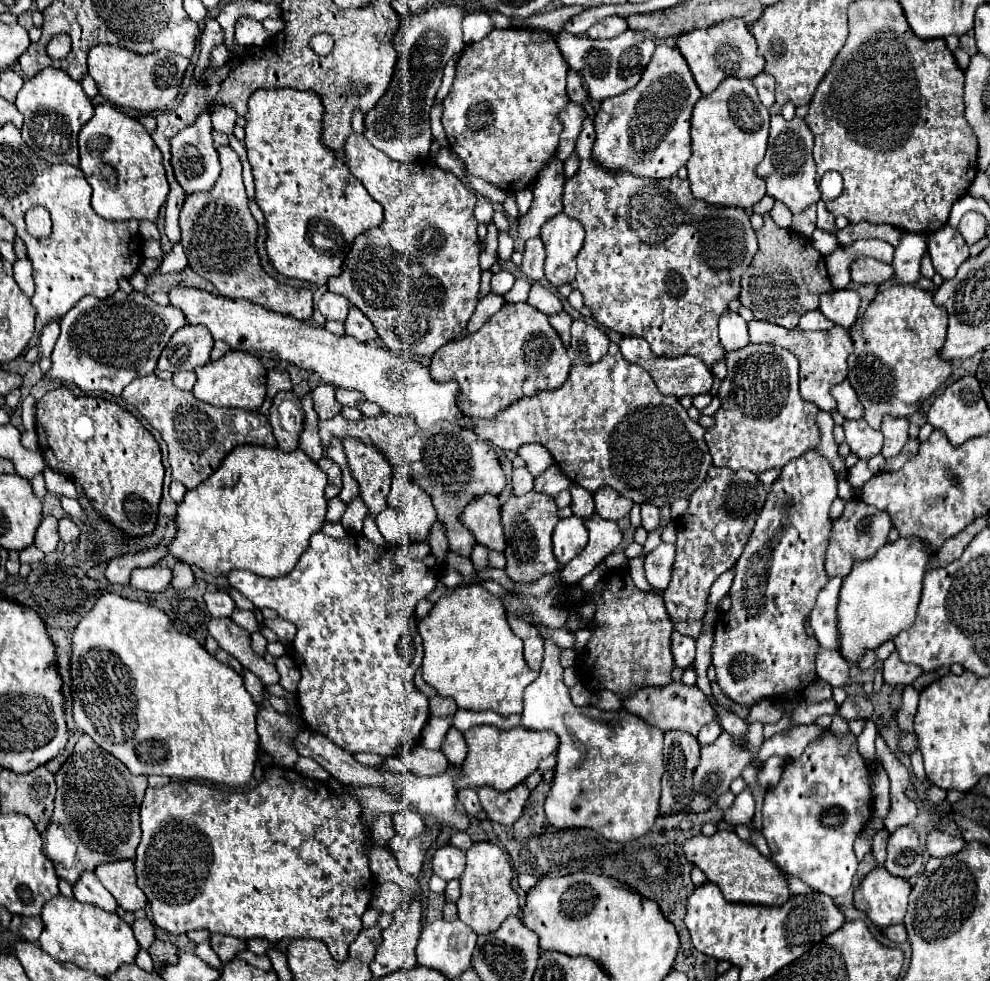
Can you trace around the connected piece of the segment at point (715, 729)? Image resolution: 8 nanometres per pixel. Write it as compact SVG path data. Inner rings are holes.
M711 720L707 726L701 728L701 732L699 732L699 736L697 736L699 744L701 744L701 746L705 746L705 744L713 744L713 742L719 738L721 730L723 730L721 724L719 724L717 720Z

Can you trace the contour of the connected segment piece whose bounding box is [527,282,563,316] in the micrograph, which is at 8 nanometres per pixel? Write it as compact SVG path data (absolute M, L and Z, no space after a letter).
M537 282L531 284L531 292L529 292L529 300L527 300L527 302L529 302L533 308L537 308L539 312L547 314L547 316L557 314L557 312L563 310L561 300L559 300L553 292L549 292L549 290L543 288L541 284L537 284Z

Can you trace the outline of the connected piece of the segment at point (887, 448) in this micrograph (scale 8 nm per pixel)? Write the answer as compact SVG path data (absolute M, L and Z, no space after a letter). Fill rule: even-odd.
M885 416L883 424L881 424L881 432L883 432L883 436L885 436L885 444L883 444L881 454L883 454L885 458L895 458L895 456L901 452L901 448L903 448L905 442L909 440L907 428L909 428L907 418Z

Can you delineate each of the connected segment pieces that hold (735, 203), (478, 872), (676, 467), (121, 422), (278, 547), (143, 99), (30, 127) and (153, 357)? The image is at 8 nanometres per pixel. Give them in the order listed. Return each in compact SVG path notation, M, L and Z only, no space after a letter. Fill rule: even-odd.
M729 76L719 84L715 92L701 96L693 108L693 118L691 118L693 154L687 162L689 184L691 184L693 196L709 204L733 206L733 208L743 208L743 210L755 206L765 196L765 180L761 180L755 174L755 168L765 156L767 132L769 132L769 110L761 104L751 80L739 80L737 76Z
M477 842L467 852L467 868L461 876L461 898L457 900L459 920L473 928L475 934L489 934L499 928L499 924L519 914L519 900L515 890L511 888L513 870L509 866L507 854L489 842Z
M607 354L595 364L573 366L569 380L561 388L519 400L519 404L509 406L495 420L473 422L479 438L507 452L517 452L527 442L539 442L549 450L563 474L589 492L611 486L635 502L651 502L659 508L677 498L691 498L711 466L711 456L703 440L705 428L687 416L687 410L675 396L663 396L641 366L629 364L621 354Z
M61 386L57 390L47 392L37 402L35 426L39 436L39 450L43 452L49 468L65 474L73 482L79 482L85 490L85 496L91 500L93 510L103 516L107 524L111 524L127 538L141 538L155 530L165 470L161 464L161 450L157 440L137 422L133 414L103 398L75 398L69 388Z
M237 446L205 482L189 490L177 506L177 538L169 546L169 554L183 558L189 566L197 566L211 576L231 570L249 570L263 578L281 578L289 574L309 548L311 534L325 524L327 476L311 462L303 450L283 452L265 446Z
M97 44L89 52L89 76L97 82L99 92L117 106L135 108L141 112L167 110L177 98L187 66L189 58L167 50L159 50L153 54L135 54L119 46Z
M43 68L41 74L25 80L15 106L25 116L23 140L35 154L51 164L79 164L77 134L93 116L93 104L79 82L57 68Z
M117 290L105 300L85 296L61 320L61 334L51 354L53 366L45 378L49 382L73 382L85 392L99 390L119 396L123 388L135 380L135 376L153 374L161 350L185 324L187 318L181 308L171 304L163 308L141 292L125 294L123 290Z

